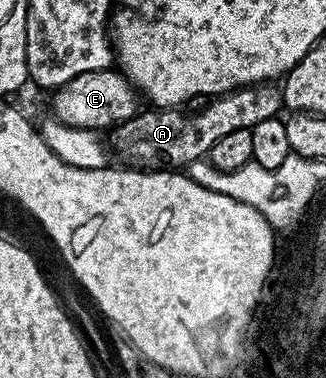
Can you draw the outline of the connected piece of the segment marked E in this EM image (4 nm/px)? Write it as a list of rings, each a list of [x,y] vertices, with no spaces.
[[[114,68],[84,72],[84,76],[76,76],[76,80],[68,80],[68,84],[53,91],[52,98],[54,98],[53,117],[59,118],[66,126],[95,132],[109,131],[140,110],[138,91],[121,72]]]

